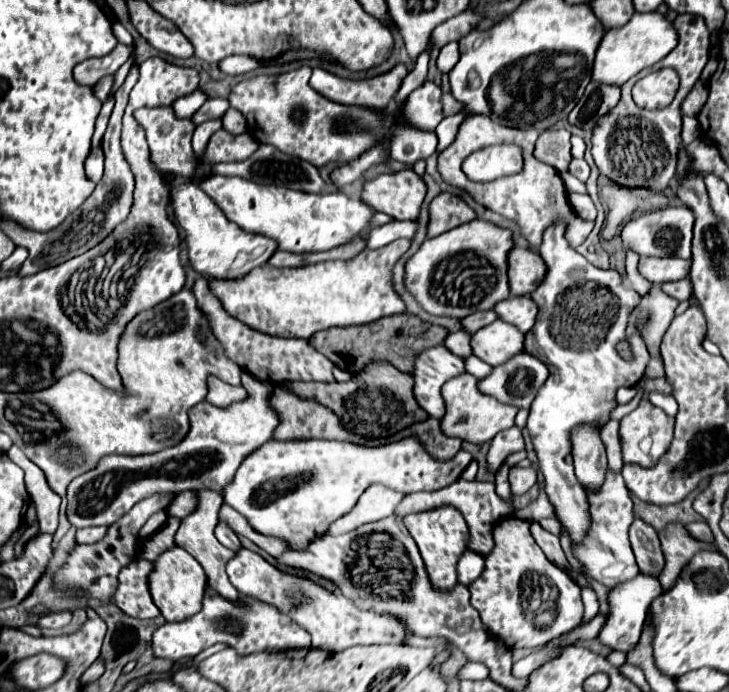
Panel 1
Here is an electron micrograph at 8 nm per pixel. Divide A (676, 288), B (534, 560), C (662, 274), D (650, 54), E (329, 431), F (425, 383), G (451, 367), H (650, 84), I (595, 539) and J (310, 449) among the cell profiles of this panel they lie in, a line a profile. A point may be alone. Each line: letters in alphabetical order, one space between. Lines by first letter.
A
B
C
D
E
F G
H
I
J

